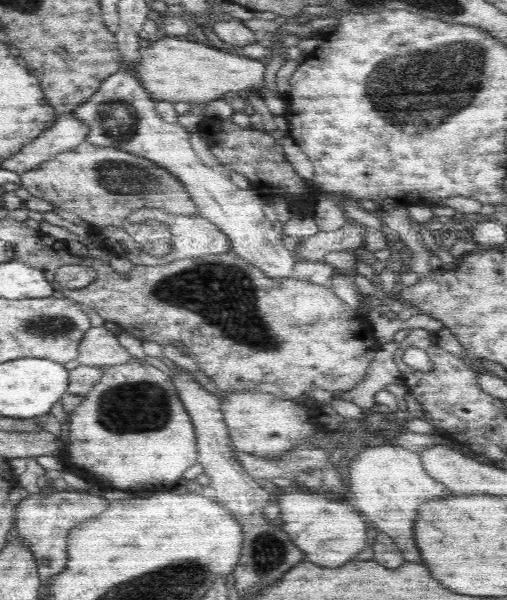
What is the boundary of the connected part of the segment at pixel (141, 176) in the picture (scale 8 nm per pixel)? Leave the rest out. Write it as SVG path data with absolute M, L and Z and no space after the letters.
M83 142L71 151L57 154L51 161L19 174L20 185L32 196L50 202L56 208L73 212L99 228L123 231L128 218L141 209L153 208L167 214L200 215L187 188L177 176L147 158L115 147L97 147Z

